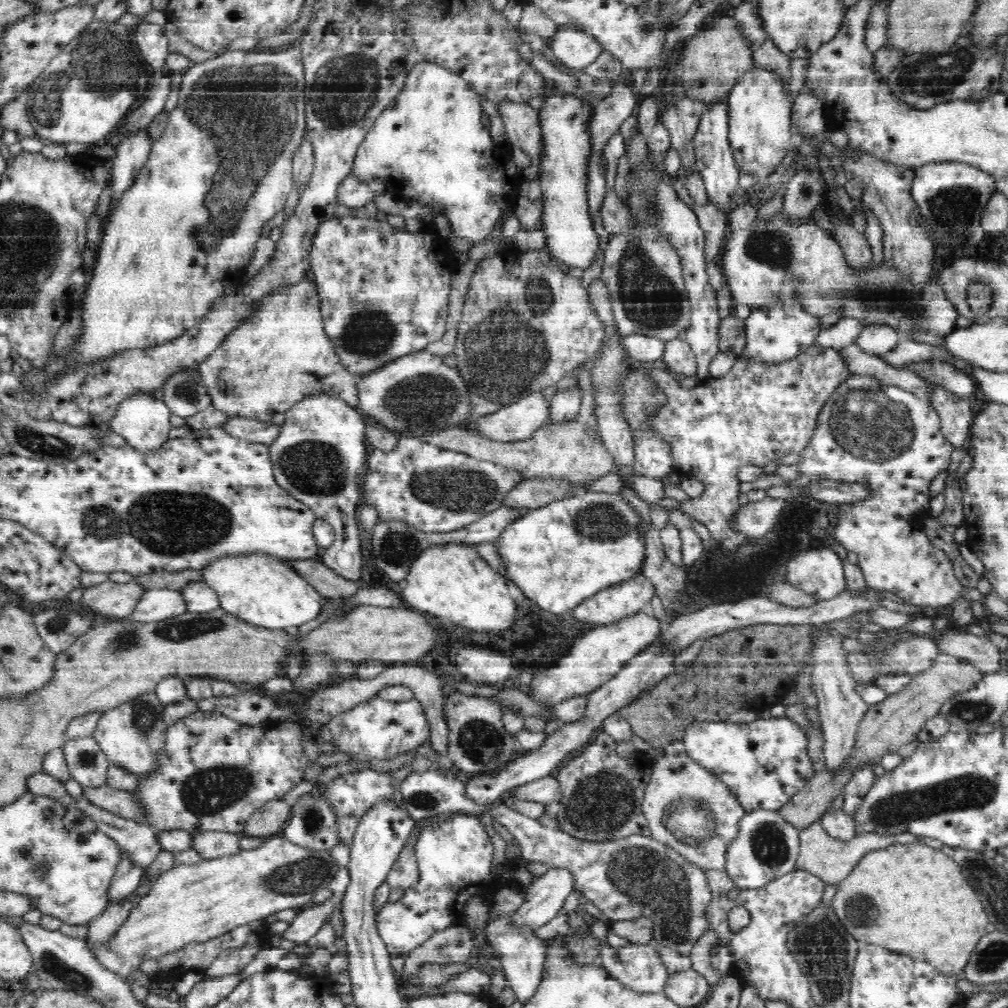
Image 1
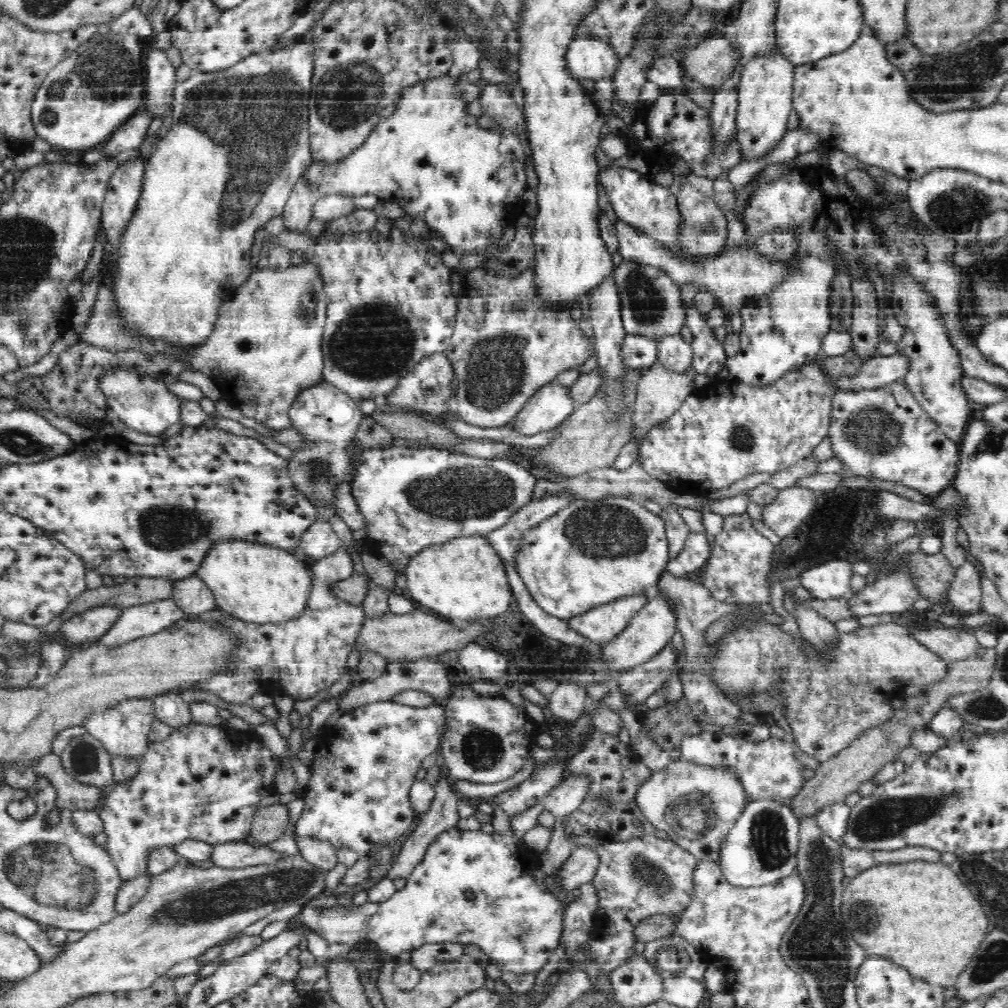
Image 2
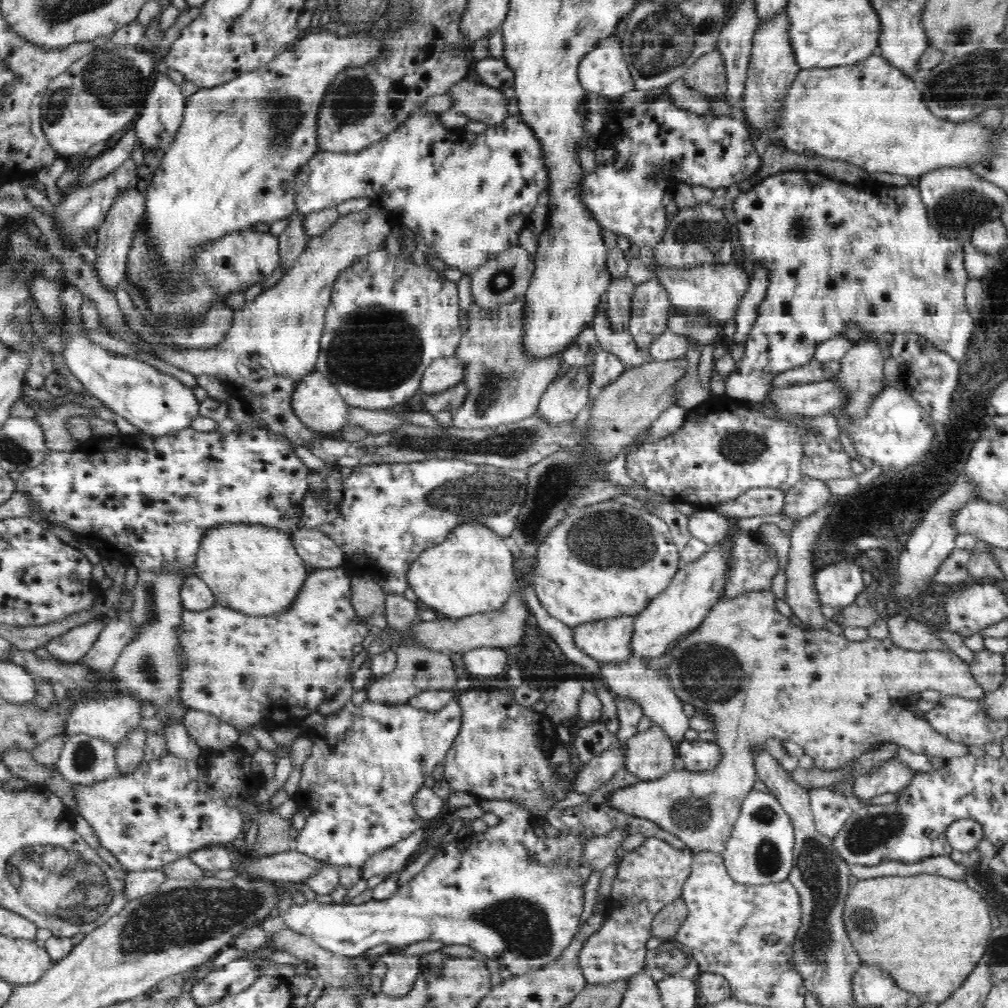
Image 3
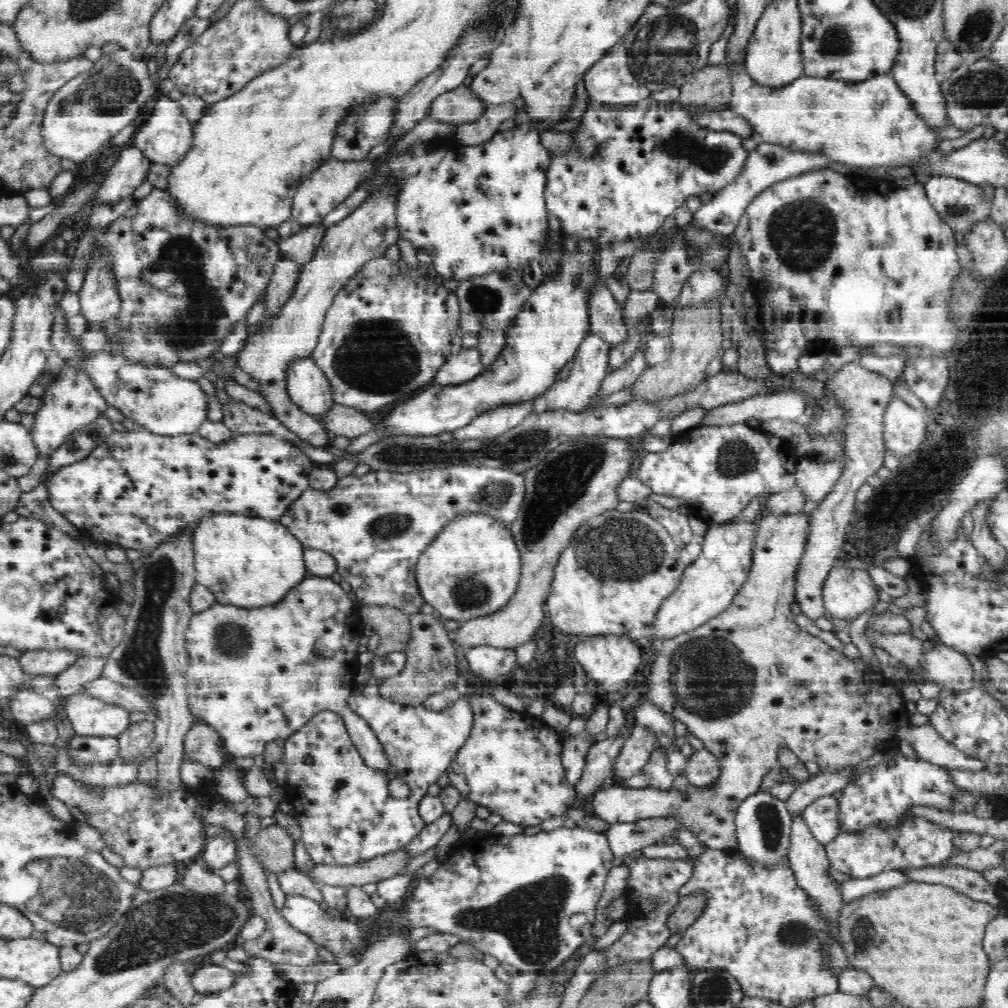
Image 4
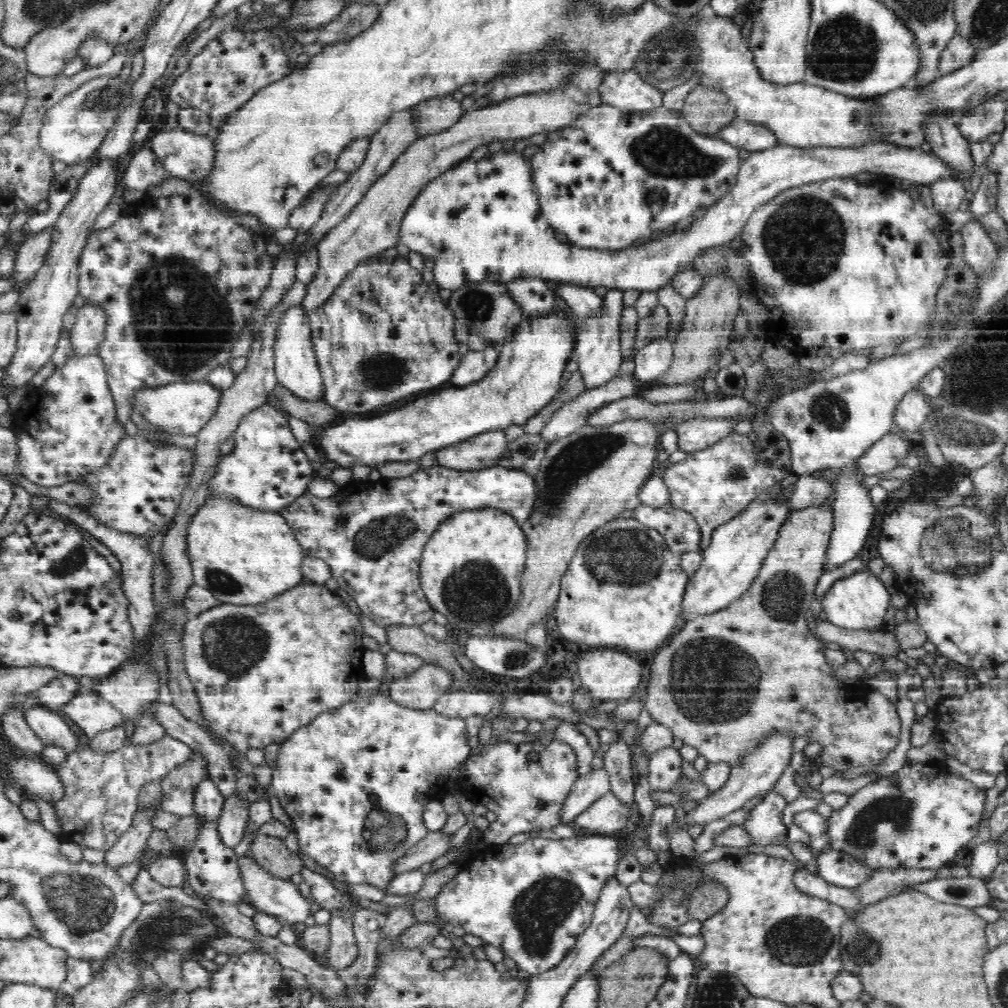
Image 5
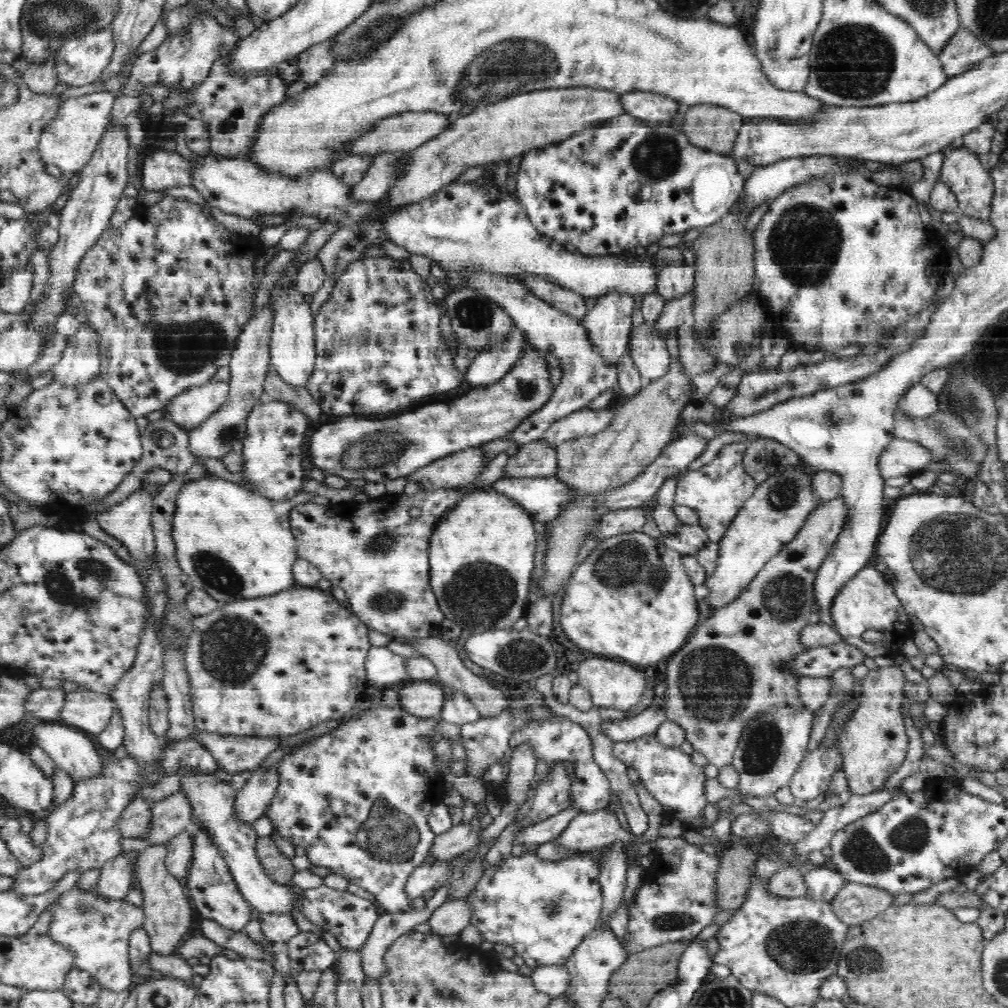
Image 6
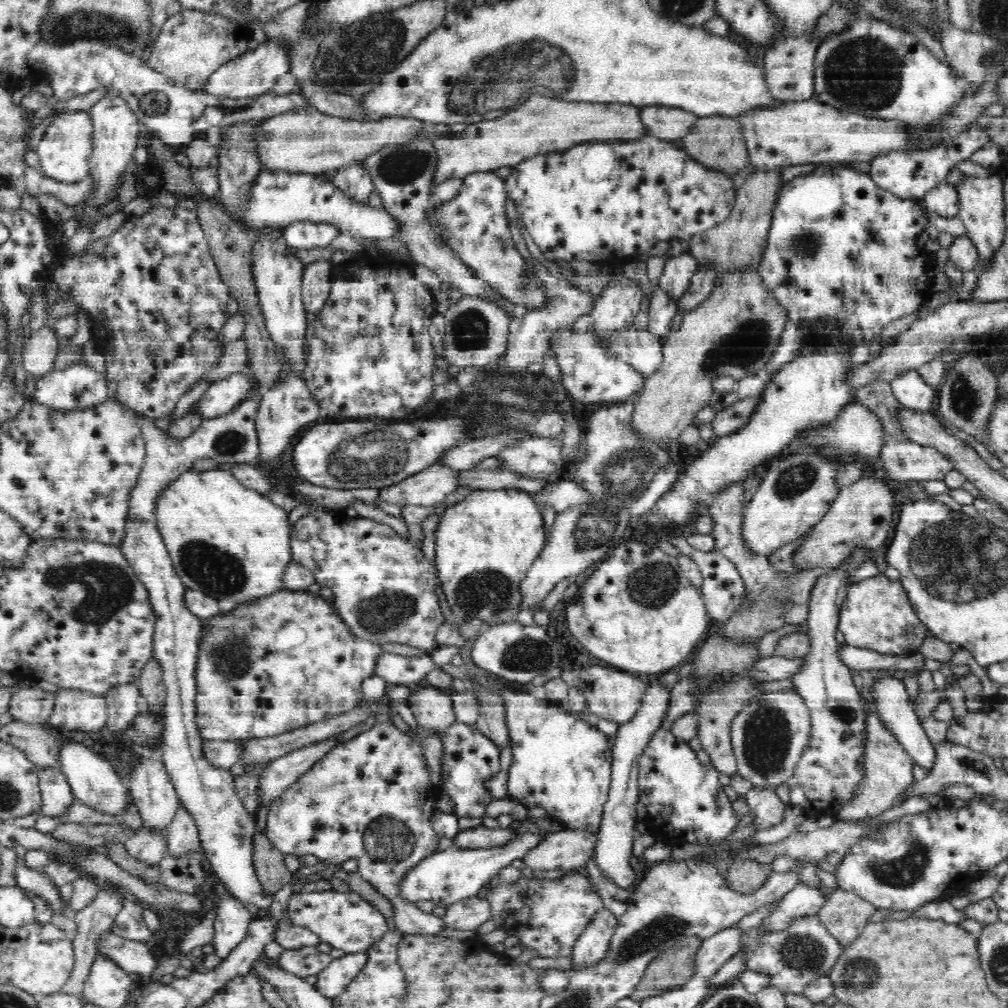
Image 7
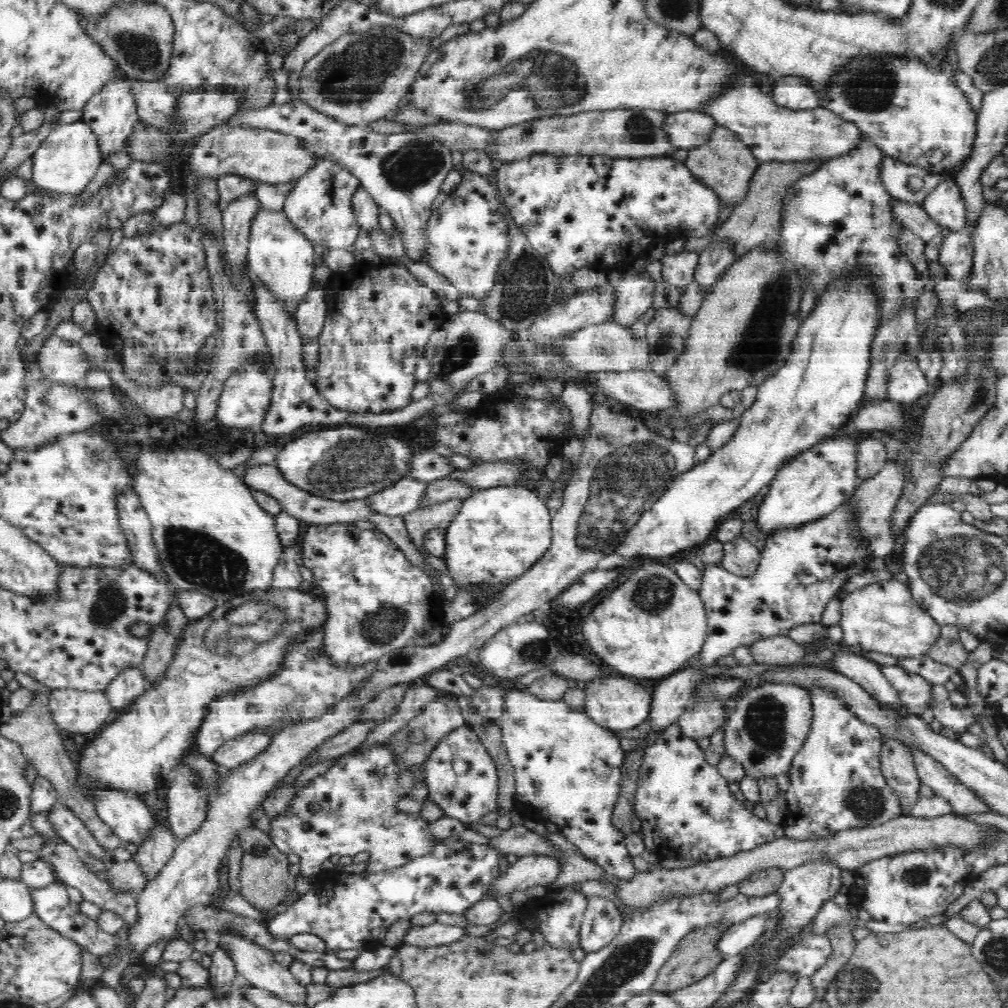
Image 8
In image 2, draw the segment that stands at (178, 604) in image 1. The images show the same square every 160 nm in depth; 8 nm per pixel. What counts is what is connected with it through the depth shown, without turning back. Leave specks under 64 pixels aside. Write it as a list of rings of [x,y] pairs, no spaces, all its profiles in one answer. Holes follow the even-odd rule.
[[[173,599],[157,600],[125,608],[118,621],[104,634],[98,644],[116,648],[146,636],[162,632],[175,622],[187,619],[186,613]]]

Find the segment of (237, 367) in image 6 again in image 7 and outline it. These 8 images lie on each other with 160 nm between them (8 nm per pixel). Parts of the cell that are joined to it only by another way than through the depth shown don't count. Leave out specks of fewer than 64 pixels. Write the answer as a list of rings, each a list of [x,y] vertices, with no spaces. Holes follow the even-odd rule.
[[[250,363],[243,368],[251,381],[251,388],[244,400],[240,401],[230,412],[216,419],[204,419],[201,426],[186,438],[170,438],[167,432],[156,428],[154,420],[146,419],[140,412],[137,417],[143,420],[140,425],[142,436],[145,440],[146,458],[142,467],[141,475],[138,477],[128,501],[129,518],[140,518],[144,522],[155,522],[154,508],[155,500],[167,485],[178,477],[180,473],[186,472],[187,468],[200,458],[216,460],[218,464],[255,463],[259,456],[258,435],[256,432],[256,413],[262,400],[263,390],[258,380],[252,374]]]

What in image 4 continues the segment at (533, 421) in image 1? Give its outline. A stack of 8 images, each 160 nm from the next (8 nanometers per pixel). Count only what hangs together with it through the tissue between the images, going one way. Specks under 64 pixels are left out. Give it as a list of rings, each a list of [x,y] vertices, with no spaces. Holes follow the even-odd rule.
[[[589,331],[584,340],[580,343],[576,356],[573,358],[573,366],[568,376],[564,380],[557,380],[556,384],[542,395],[542,400],[538,400],[536,408],[538,412],[555,411],[568,413],[579,413],[586,410],[590,398],[600,390],[602,381],[609,374],[609,356],[612,350],[612,344],[609,344],[603,337],[597,333]]]

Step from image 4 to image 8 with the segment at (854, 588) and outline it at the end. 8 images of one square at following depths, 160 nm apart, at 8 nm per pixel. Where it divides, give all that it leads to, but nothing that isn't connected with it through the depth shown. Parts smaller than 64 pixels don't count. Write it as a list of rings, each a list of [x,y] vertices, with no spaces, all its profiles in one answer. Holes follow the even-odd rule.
[[[896,579],[866,585],[841,599],[843,644],[903,659],[922,659],[941,637],[941,626],[914,600],[907,583]]]

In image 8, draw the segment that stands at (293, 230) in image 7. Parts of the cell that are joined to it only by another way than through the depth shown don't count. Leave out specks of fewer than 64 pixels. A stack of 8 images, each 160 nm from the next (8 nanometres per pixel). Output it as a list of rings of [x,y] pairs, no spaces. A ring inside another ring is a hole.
[[[326,159],[314,162],[287,195],[283,212],[289,221],[308,237],[313,246],[329,246],[330,249],[350,249],[361,228],[353,210],[354,194],[362,189],[357,180],[342,166]]]

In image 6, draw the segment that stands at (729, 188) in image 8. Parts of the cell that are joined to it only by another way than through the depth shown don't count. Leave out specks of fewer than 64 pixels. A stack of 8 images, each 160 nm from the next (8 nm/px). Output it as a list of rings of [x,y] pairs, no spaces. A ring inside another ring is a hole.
[[[718,106],[684,108],[683,135],[696,148],[729,157],[737,144],[738,131],[746,122],[742,115]]]

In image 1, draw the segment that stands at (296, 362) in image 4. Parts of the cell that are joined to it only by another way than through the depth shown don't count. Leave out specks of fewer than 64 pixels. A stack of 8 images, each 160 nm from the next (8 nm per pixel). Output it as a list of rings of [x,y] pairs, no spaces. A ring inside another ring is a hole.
[[[318,393],[308,396],[294,404],[286,412],[286,421],[281,425],[279,437],[269,444],[269,459],[273,463],[273,473],[276,481],[285,488],[296,500],[309,506],[316,518],[324,519],[335,530],[334,542],[321,551],[318,560],[330,567],[334,572],[348,580],[356,582],[362,576],[362,555],[360,555],[360,529],[357,523],[356,510],[361,504],[362,496],[359,495],[358,482],[362,468],[366,466],[366,435],[367,424],[362,416],[348,406],[344,400],[330,393]]]

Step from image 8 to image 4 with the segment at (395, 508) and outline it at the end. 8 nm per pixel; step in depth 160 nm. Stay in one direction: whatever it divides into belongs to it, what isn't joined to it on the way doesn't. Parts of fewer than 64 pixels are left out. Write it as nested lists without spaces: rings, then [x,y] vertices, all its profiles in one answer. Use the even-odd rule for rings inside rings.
[[[532,400],[493,406],[486,412],[478,414],[472,424],[466,424],[466,426],[454,430],[453,438],[465,441],[497,437],[505,430],[521,424],[532,415],[532,410],[534,410]]]

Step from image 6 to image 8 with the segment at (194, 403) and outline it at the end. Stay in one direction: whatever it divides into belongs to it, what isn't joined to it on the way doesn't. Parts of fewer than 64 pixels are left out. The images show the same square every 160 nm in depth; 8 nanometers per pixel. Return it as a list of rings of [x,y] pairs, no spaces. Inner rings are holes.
[[[258,366],[256,368],[241,368],[234,371],[225,381],[219,396],[216,418],[224,426],[234,428],[254,428],[259,430],[265,423],[266,415],[272,406],[274,380],[270,380]]]

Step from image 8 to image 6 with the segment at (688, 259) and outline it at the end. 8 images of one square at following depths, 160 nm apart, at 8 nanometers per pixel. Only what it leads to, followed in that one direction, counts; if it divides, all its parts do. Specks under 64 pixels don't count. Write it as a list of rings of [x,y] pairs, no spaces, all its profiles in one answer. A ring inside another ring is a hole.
[[[694,265],[665,266],[659,273],[657,292],[667,301],[692,293],[695,288]]]

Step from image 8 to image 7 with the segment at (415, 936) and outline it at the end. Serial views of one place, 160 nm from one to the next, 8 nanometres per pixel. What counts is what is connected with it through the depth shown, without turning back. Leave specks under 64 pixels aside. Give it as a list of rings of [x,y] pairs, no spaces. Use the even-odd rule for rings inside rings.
[[[391,720],[384,722],[375,721],[369,730],[364,730],[364,732],[360,732],[360,734],[352,739],[338,743],[335,747],[332,747],[332,750],[324,754],[310,770],[304,772],[304,774],[298,778],[298,781],[288,786],[276,800],[271,802],[264,833],[270,839],[272,845],[283,854],[294,854],[299,857],[307,854],[314,854],[314,856],[317,856],[317,858],[322,861],[328,861],[341,867],[342,863],[346,862],[346,860],[355,858],[358,862],[358,874],[360,874],[366,882],[370,882],[384,898],[390,897],[390,899],[395,902],[395,904],[392,904],[392,907],[397,907],[394,908],[394,917],[392,920],[395,922],[395,926],[398,930],[402,931],[403,935],[436,935],[438,931],[446,928],[442,917],[434,916],[434,914],[426,914],[426,912],[412,907],[410,902],[399,900],[399,892],[397,892],[397,882],[403,877],[403,874],[408,872],[414,865],[422,862],[427,856],[432,856],[432,854],[436,853],[438,842],[440,842],[440,836],[434,832],[431,821],[432,815],[436,811],[435,806],[439,797],[439,787],[432,786],[429,776],[430,771],[428,771],[426,764],[424,751],[418,740],[414,741],[409,735],[400,731]]]

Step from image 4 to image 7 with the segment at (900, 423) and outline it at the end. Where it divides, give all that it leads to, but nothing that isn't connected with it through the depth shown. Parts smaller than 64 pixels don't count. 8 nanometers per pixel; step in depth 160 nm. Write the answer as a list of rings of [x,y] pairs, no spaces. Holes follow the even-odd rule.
[[[917,369],[900,373],[891,381],[894,396],[903,408],[920,412],[929,412],[937,396],[937,388],[928,384]]]

